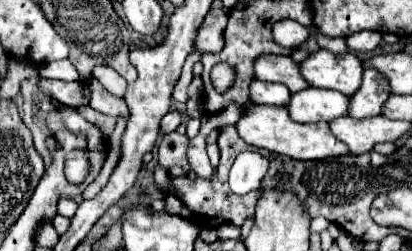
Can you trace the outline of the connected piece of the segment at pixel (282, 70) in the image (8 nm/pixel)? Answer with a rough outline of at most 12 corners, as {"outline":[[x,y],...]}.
{"outline":[[261,54],[255,78],[285,84],[291,92],[309,84],[291,56]]}

